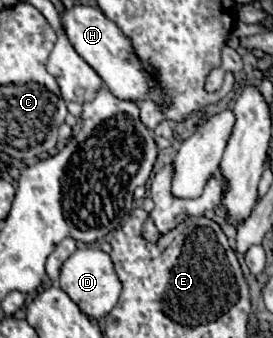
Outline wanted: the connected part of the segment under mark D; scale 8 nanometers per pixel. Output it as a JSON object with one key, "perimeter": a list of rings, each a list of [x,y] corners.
{"perimeter":[[[80,247],[76,249],[60,269],[60,287],[70,295],[70,299],[94,321],[108,315],[114,303],[118,301],[122,283],[114,275],[114,265],[110,263],[110,255],[100,247]]]}

